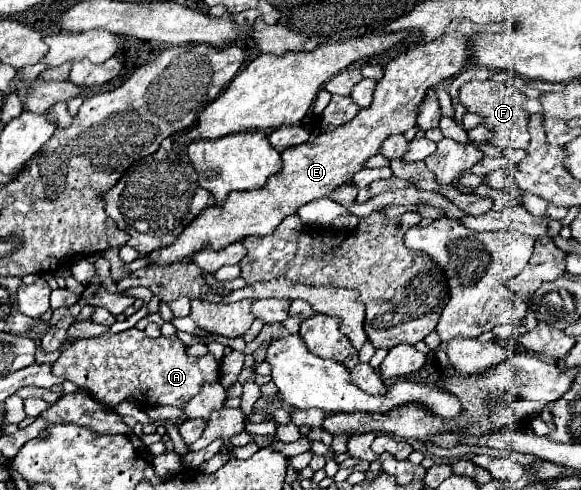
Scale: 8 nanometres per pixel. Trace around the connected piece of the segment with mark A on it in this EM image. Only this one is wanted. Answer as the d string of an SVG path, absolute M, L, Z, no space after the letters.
M130 328L120 334L100 334L92 338L76 338L62 354L60 358L52 364L52 374L54 376L64 376L66 380L74 382L76 386L88 390L96 402L106 406L108 410L114 410L120 402L136 402L148 408L156 406L186 406L190 398L194 398L204 384L208 382L218 382L218 362L212 354L206 354L202 358L190 358L184 354L186 346L174 336L174 338L148 338L144 330Z

